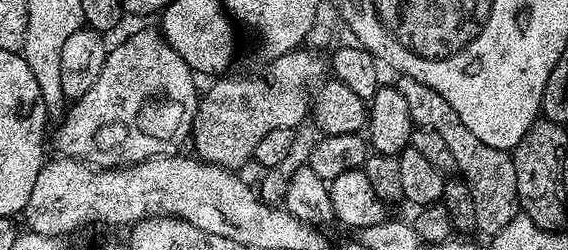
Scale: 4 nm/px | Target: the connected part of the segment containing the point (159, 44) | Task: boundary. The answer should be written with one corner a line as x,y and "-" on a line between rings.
143,28
133,33
128,40
108,51
105,66
101,66
101,74
97,74
97,82
93,82
87,93
66,109
63,125
55,132
56,153
99,166
126,166
154,156
176,155
182,149
179,147
188,143
191,124
199,109
200,93
195,92
195,80
196,73
192,72
185,58
169,46
162,31

